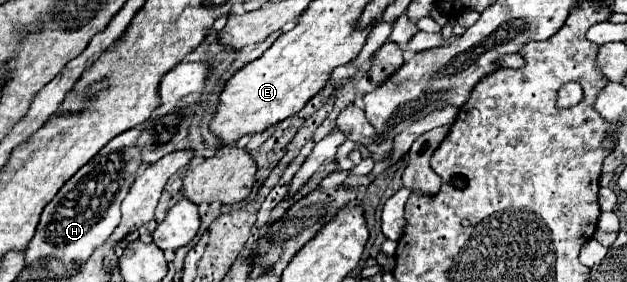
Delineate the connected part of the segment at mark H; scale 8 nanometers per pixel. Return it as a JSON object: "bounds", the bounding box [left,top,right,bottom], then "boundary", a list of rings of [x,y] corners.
{"bounds":[25,129,141,265],"boundary":[[[129,129],[111,139],[87,165],[83,165],[47,203],[33,239],[27,245],[25,263],[31,265],[41,257],[57,257],[65,265],[83,263],[93,249],[103,245],[121,219],[119,205],[129,193],[131,183],[141,169],[141,151],[135,147],[139,129]]]}

